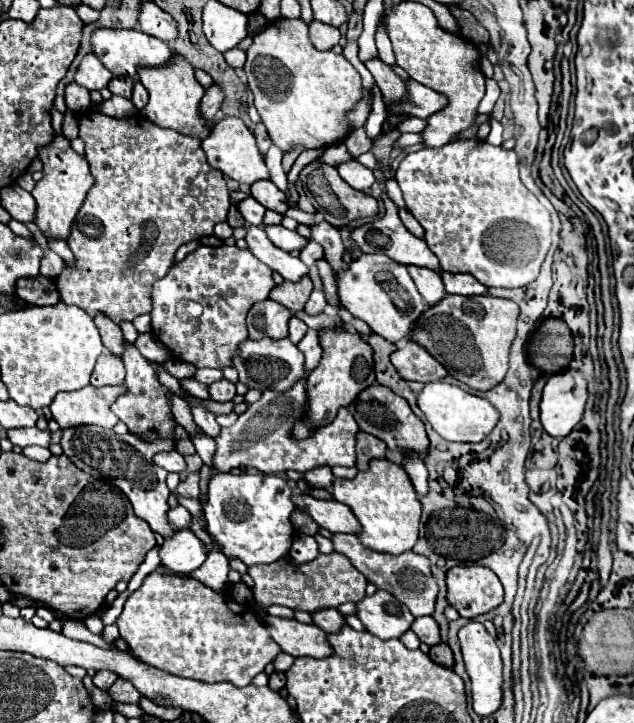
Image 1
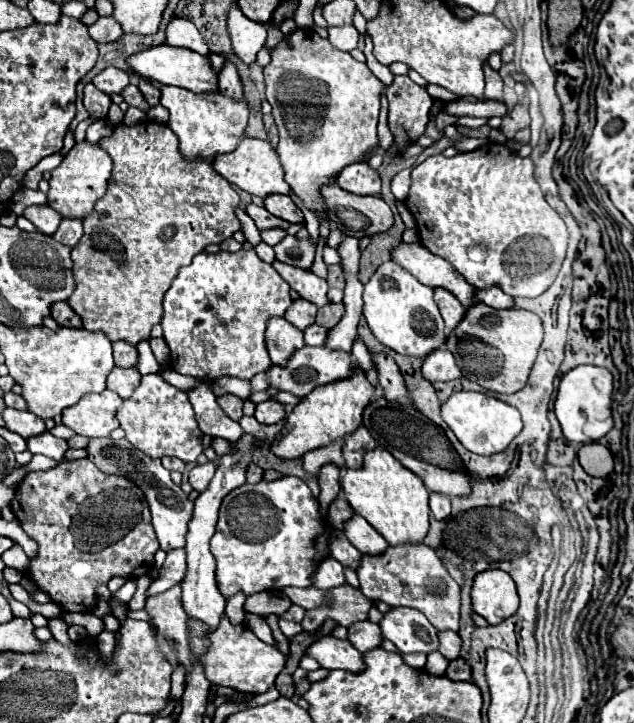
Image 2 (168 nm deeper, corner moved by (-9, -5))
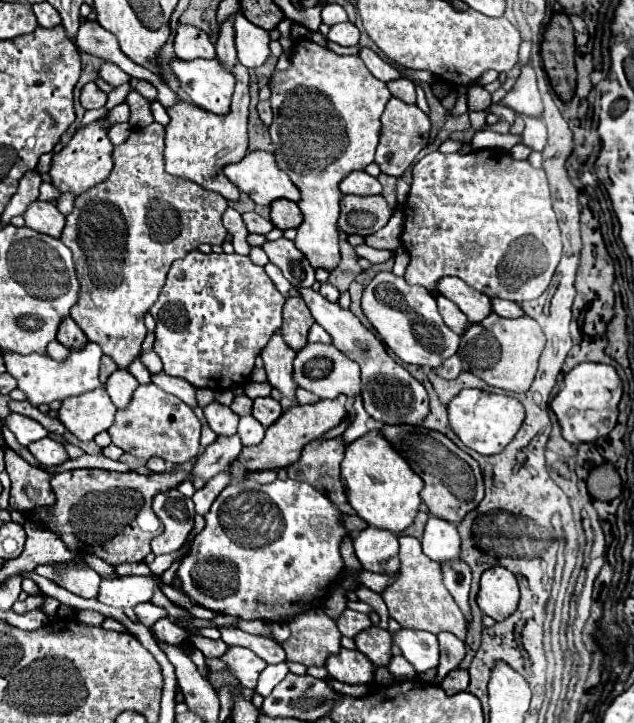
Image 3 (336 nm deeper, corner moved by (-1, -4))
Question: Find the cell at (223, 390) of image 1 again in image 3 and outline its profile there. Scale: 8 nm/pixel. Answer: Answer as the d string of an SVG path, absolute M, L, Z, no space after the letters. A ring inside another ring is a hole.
M217 401L209 403L205 409L205 419L209 423L209 427L217 433L217 435L235 435L237 433L237 423L239 423L239 415L233 413L227 405L221 405Z

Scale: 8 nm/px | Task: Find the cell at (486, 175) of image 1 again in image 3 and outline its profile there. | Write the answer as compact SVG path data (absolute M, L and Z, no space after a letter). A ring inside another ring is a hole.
M481 149L467 155L429 153L411 167L411 173L413 181L403 205L405 225L401 235L401 243L411 255L405 273L409 283L423 285L437 295L437 281L445 275L455 275L489 297L509 301L531 301L547 289L561 257L561 233L541 169L535 169L527 159L513 159L503 149Z

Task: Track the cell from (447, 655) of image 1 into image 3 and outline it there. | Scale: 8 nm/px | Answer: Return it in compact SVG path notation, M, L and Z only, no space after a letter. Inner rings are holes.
M453 669L443 681L441 687L445 687L447 695L453 695L457 691L465 691L469 685L469 673L467 669Z

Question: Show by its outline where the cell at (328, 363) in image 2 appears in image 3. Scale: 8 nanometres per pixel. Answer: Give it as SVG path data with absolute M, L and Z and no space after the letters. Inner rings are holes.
M307 343L301 351L297 351L293 381L299 387L319 395L321 399L335 399L341 393L345 393L347 397L353 397L355 393L361 391L359 365L351 361L347 355L343 355L341 351L337 351L337 347L321 345L321 343Z

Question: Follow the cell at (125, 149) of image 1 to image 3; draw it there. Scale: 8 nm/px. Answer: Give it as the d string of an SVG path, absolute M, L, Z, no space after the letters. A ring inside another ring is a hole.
M159 123L131 129L127 141L113 147L111 175L75 199L75 207L67 215L67 223L61 235L61 241L73 253L77 281L81 283L79 299L71 309L71 317L87 335L87 339L99 343L103 353L113 357L113 361L123 369L127 369L127 365L141 353L141 343L147 335L143 317L157 301L171 263L175 259L183 259L201 243L221 245L227 237L227 229L221 223L227 201L193 181L169 175L163 163L163 139L165 127Z

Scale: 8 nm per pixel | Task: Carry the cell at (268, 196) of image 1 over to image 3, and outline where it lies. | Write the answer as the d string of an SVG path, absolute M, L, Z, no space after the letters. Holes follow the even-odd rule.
M275 199L271 203L271 221L273 221L275 227L285 231L285 229L291 229L291 227L299 227L301 221L303 221L303 215L293 201Z

